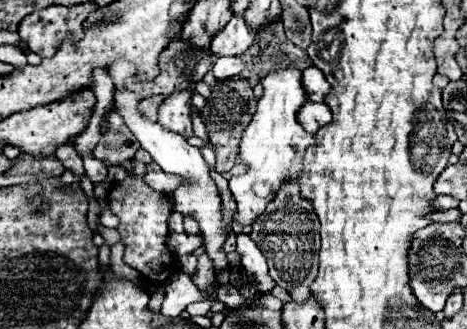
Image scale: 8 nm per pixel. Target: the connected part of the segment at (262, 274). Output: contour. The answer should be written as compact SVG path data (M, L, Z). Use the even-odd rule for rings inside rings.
M245 233L237 235L237 253L241 255L241 265L245 267L249 281L259 291L271 291L275 287L275 281L269 277L265 257L261 255L259 247L251 241L249 235L245 235Z

